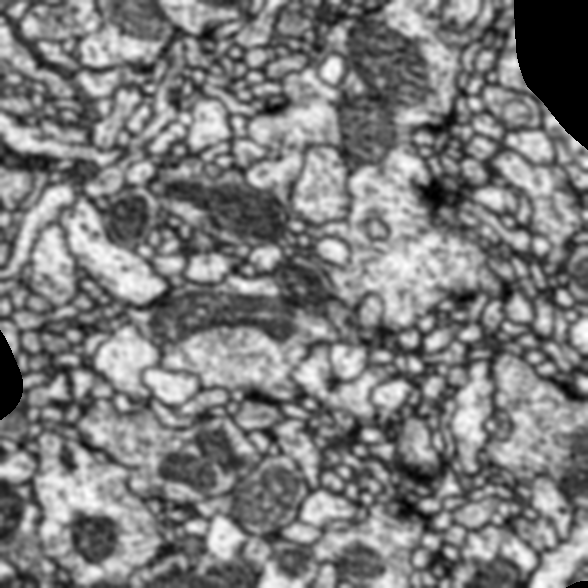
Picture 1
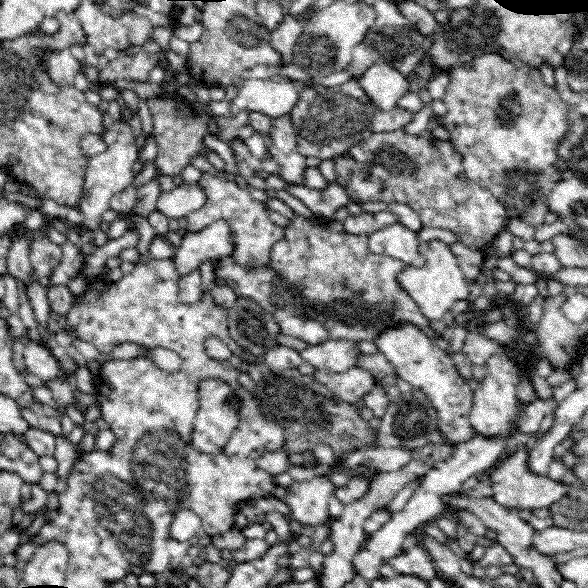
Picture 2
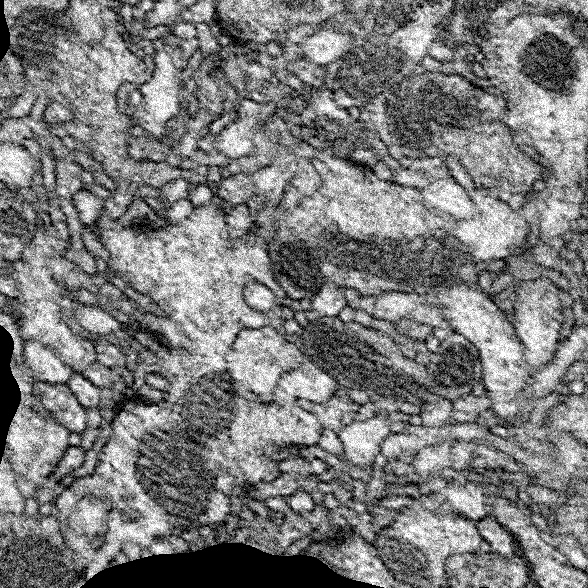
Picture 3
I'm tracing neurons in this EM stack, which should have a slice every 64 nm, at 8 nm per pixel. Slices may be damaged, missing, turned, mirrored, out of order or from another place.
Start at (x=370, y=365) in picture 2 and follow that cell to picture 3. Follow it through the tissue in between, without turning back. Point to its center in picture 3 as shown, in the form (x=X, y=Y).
(x=433, y=316)

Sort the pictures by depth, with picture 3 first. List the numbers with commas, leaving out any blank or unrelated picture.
3, 1, 2

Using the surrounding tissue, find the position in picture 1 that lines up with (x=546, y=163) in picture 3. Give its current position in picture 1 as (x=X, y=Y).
(x=75, y=434)

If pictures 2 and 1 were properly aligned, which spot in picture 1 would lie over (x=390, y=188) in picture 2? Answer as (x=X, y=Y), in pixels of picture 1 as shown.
(x=195, y=442)

